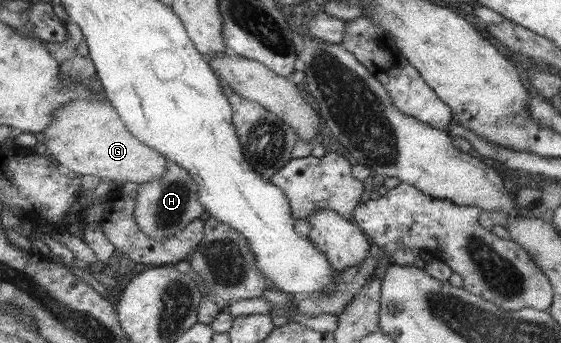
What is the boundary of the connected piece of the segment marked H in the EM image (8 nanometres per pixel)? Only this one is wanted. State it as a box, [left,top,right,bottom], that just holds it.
[134,160,204,242]

